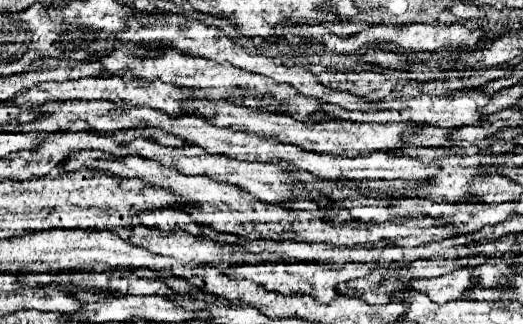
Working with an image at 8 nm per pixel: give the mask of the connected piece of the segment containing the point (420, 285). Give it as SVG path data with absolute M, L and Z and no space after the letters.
M470 267L456 269L452 273L440 275L436 279L414 279L408 281L405 286L414 291L426 293L434 303L446 303L454 299L462 299L464 291L470 287Z

